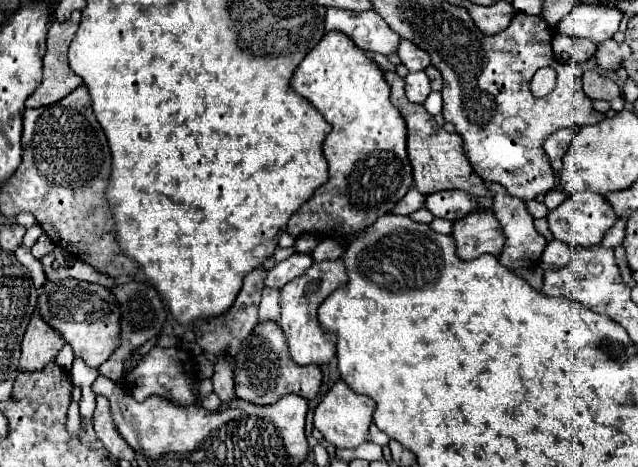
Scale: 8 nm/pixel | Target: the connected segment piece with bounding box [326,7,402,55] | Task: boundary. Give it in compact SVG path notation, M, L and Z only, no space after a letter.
M326 9L326 31L346 33L358 47L382 55L392 55L398 51L398 33L394 33L384 19L374 11L350 13L344 9Z

